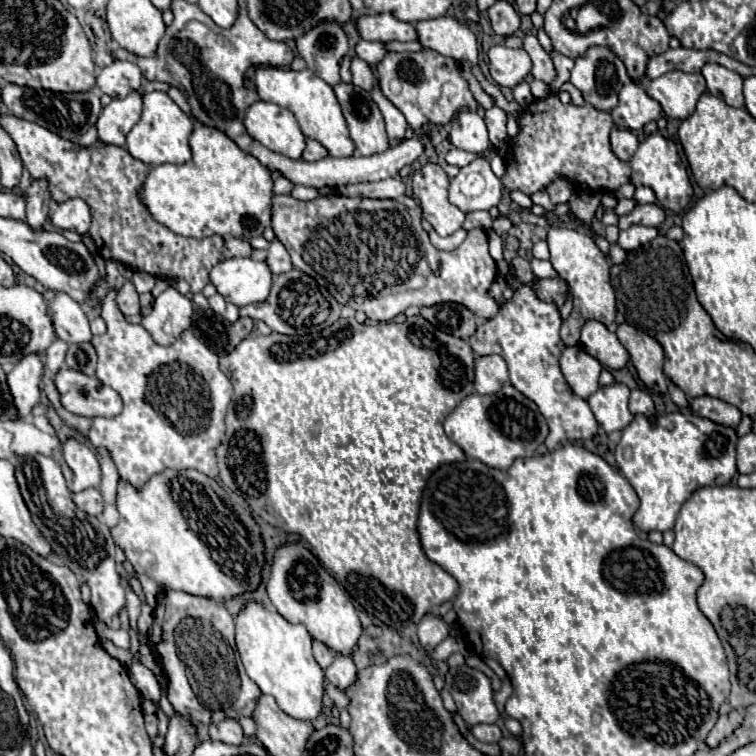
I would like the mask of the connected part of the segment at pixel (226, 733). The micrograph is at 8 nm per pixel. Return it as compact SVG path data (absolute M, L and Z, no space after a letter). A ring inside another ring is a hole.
M224 719L222 723L210 725L210 739L228 745L240 745L244 741L244 731L236 719Z

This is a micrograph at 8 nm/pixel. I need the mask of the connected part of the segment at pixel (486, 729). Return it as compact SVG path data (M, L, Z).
M474 725L472 733L478 741L484 741L484 743L498 743L502 737L498 725Z

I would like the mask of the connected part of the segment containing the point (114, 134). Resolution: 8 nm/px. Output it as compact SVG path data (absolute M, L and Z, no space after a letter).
M134 91L124 99L114 99L98 117L98 137L102 143L124 147L128 131L138 123L142 113L142 93Z

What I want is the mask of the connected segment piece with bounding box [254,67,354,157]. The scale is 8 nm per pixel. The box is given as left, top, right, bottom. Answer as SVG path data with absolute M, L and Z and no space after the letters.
M258 67L256 75L254 75L254 83L256 83L258 95L262 101L290 109L296 115L302 133L310 139L316 139L328 151L330 157L350 157L354 153L354 141L350 139L338 99L334 95L332 87L326 81L322 81L314 71Z

